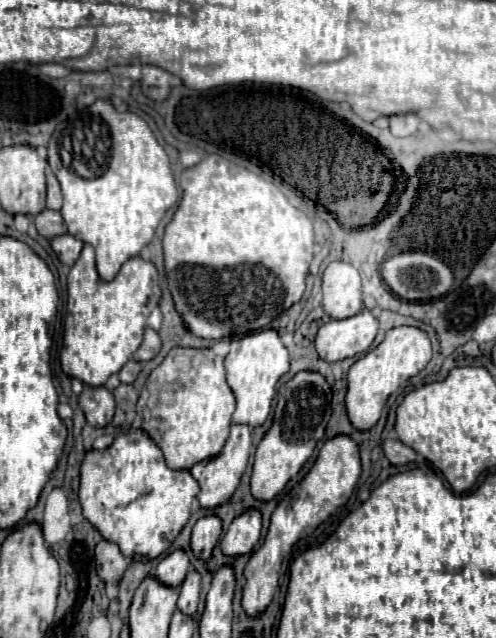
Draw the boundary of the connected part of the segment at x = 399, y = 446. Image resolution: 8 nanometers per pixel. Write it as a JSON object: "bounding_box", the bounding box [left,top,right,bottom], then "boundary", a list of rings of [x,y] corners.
{"bounding_box":[383,440,417,466],"boundary":[[[385,440],[383,442],[383,452],[389,458],[389,462],[397,464],[397,466],[409,464],[417,458],[417,452],[413,448],[409,448],[407,444],[403,444],[401,440]]]}

